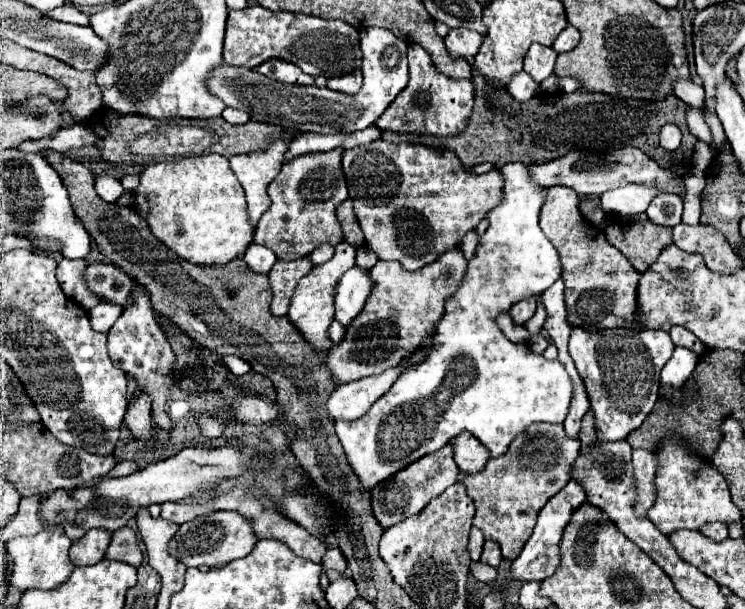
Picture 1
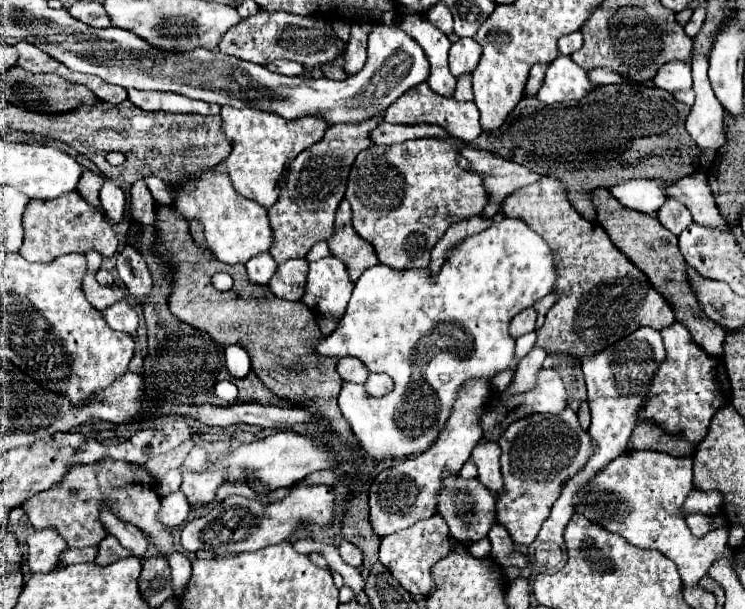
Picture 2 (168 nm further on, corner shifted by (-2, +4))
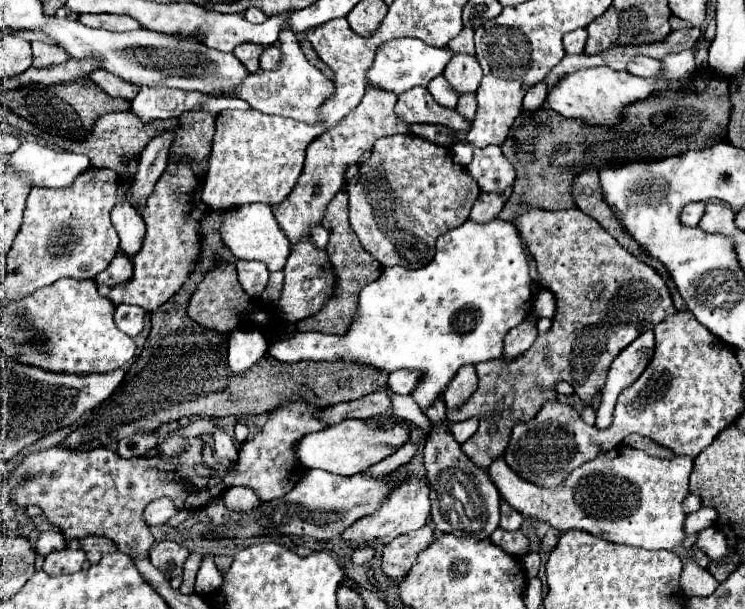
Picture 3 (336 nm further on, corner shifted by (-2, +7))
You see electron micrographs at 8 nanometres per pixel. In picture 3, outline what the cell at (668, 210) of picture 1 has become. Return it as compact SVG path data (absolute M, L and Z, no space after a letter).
M691 203L683 209L681 213L681 223L683 225L689 225L689 227L695 227L699 223L699 219L703 217L705 213L705 205L703 203Z

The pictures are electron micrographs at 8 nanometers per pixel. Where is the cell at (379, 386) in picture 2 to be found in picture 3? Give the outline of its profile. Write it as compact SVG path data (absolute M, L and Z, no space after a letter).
M407 369L389 373L389 389L395 393L409 395L415 385L419 385L419 373L411 373Z

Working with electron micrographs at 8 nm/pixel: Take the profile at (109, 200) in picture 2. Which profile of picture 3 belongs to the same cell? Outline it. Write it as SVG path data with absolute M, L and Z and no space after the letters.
M123 199L113 209L111 221L119 233L121 251L127 257L135 257L137 251L143 247L143 237L145 237L145 221L141 213L135 207L131 207L127 199Z

